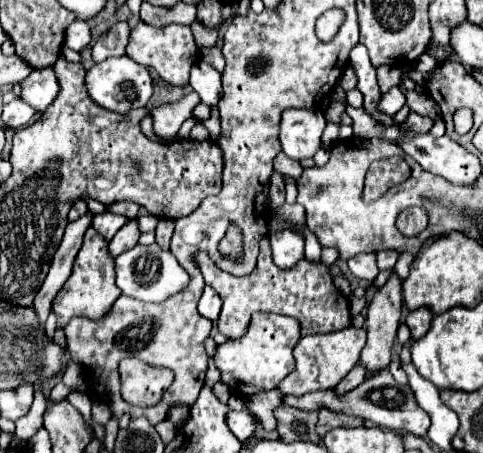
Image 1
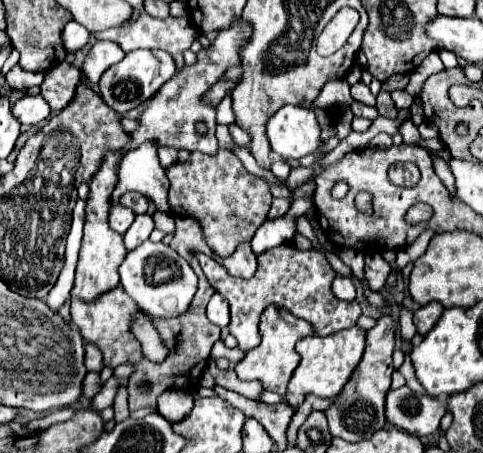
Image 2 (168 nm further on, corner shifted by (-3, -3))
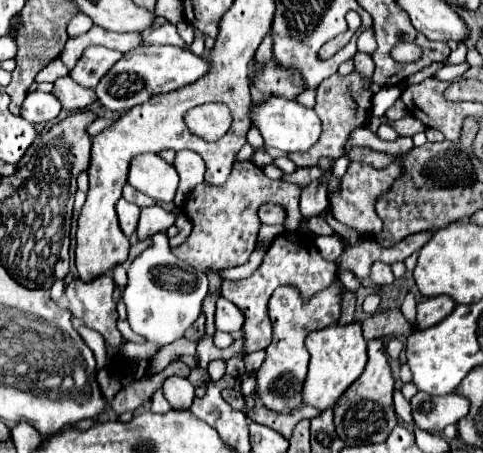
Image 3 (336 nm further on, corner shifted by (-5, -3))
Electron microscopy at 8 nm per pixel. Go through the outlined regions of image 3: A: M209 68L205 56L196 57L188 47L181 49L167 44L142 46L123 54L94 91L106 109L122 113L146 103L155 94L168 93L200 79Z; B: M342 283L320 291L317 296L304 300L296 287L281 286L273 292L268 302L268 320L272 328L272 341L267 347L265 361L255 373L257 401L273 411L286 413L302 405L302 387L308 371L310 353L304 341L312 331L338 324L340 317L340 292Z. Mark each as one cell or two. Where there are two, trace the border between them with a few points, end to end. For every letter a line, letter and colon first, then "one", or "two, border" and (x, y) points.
A: one
B: one

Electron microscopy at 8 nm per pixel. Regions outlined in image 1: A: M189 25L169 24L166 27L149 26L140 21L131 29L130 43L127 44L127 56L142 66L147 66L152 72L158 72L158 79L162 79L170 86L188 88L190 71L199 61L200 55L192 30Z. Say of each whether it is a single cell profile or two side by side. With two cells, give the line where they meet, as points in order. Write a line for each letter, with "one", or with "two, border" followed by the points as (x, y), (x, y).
A: one

